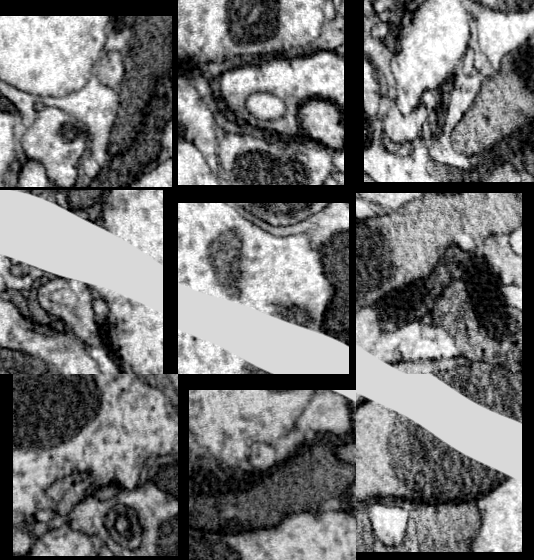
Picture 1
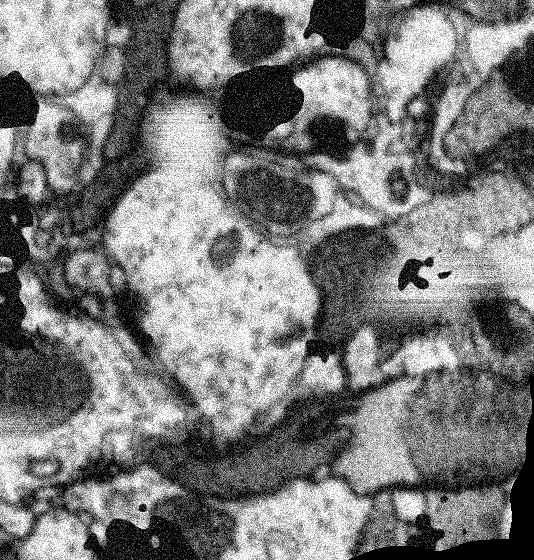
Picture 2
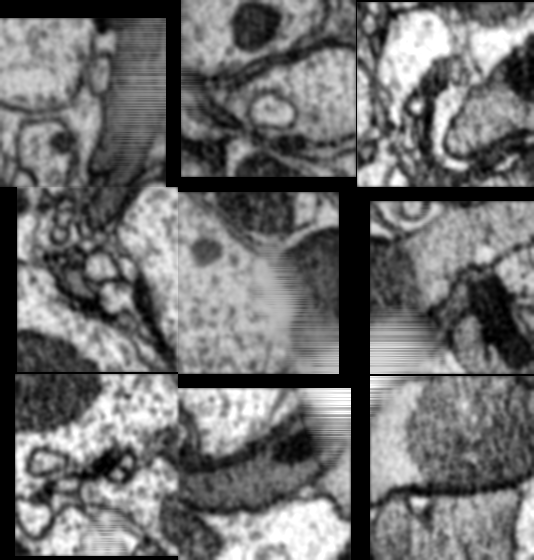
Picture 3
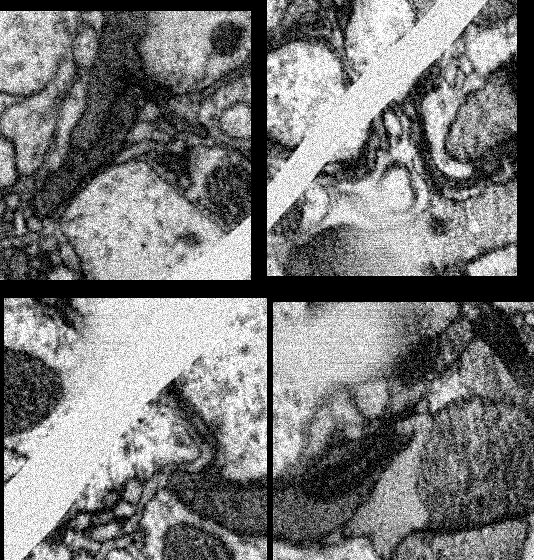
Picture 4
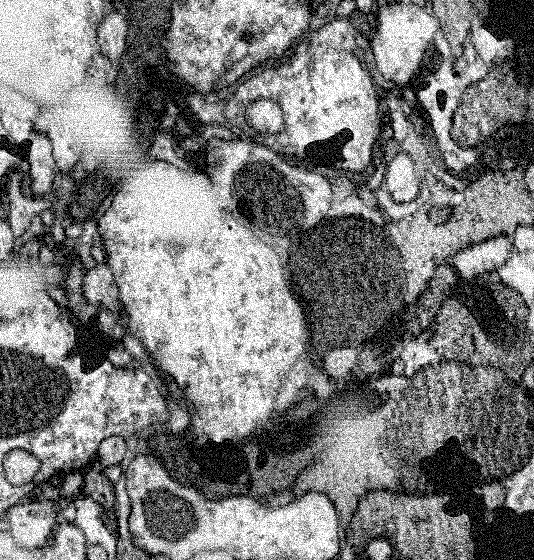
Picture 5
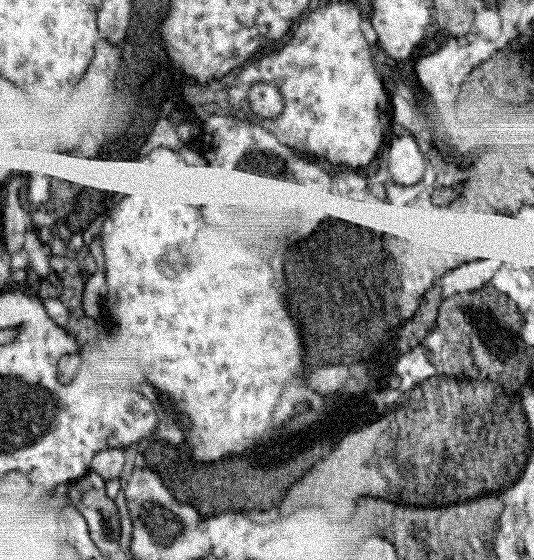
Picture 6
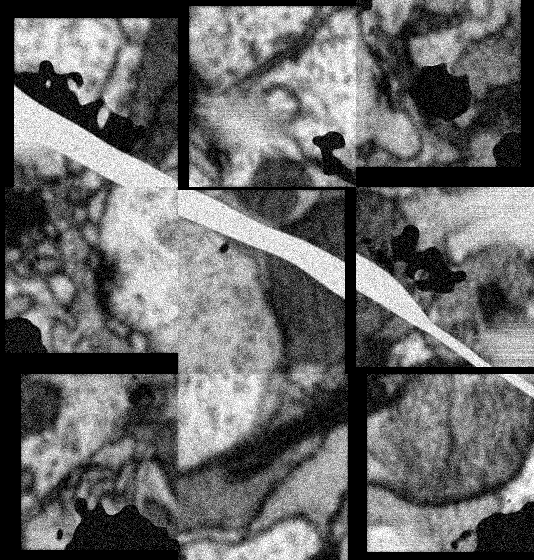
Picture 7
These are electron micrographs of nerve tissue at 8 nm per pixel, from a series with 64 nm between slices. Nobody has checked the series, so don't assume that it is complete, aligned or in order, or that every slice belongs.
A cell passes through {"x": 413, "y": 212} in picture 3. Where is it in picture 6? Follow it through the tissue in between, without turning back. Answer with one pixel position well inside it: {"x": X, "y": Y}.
{"x": 406, "y": 164}

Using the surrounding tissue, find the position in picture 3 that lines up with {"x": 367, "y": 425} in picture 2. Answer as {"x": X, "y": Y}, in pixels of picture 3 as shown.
{"x": 380, "y": 427}

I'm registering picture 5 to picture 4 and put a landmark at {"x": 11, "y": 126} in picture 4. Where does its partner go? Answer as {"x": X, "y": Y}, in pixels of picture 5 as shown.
{"x": 44, "y": 130}

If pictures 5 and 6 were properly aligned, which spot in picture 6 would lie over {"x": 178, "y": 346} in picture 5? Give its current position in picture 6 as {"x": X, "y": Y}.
{"x": 175, "y": 363}

